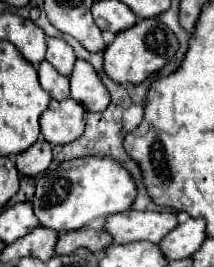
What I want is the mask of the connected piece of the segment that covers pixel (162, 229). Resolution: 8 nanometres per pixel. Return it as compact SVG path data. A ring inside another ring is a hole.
M125 210L117 216L109 216L105 222L105 230L113 236L115 244L129 244L139 240L159 244L163 236L177 228L177 224L179 220L175 212Z

